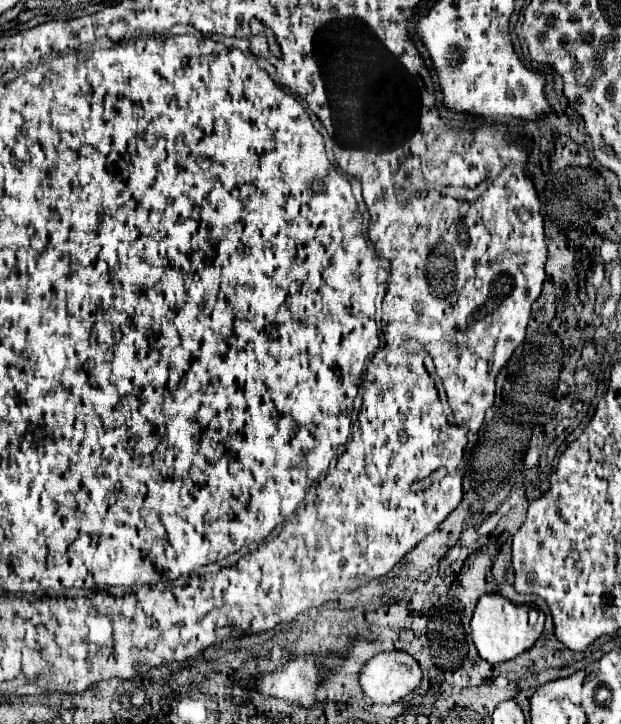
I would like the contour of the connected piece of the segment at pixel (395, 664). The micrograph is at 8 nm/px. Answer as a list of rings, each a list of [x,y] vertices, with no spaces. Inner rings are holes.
[[[382,652],[368,660],[360,684],[364,694],[378,704],[392,704],[418,688],[422,670],[416,658],[406,652]]]

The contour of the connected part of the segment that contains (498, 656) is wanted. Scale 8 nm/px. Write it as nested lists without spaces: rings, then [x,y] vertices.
[[[500,594],[482,596],[476,604],[476,610],[474,610],[474,616],[470,622],[472,640],[478,648],[480,658],[490,664],[498,664],[498,662],[512,660],[518,654],[530,650],[534,646],[534,642],[538,640],[538,636],[542,634],[542,626],[544,626],[542,620],[536,620],[534,624],[530,622],[530,610],[532,610],[532,606],[514,604]]]

